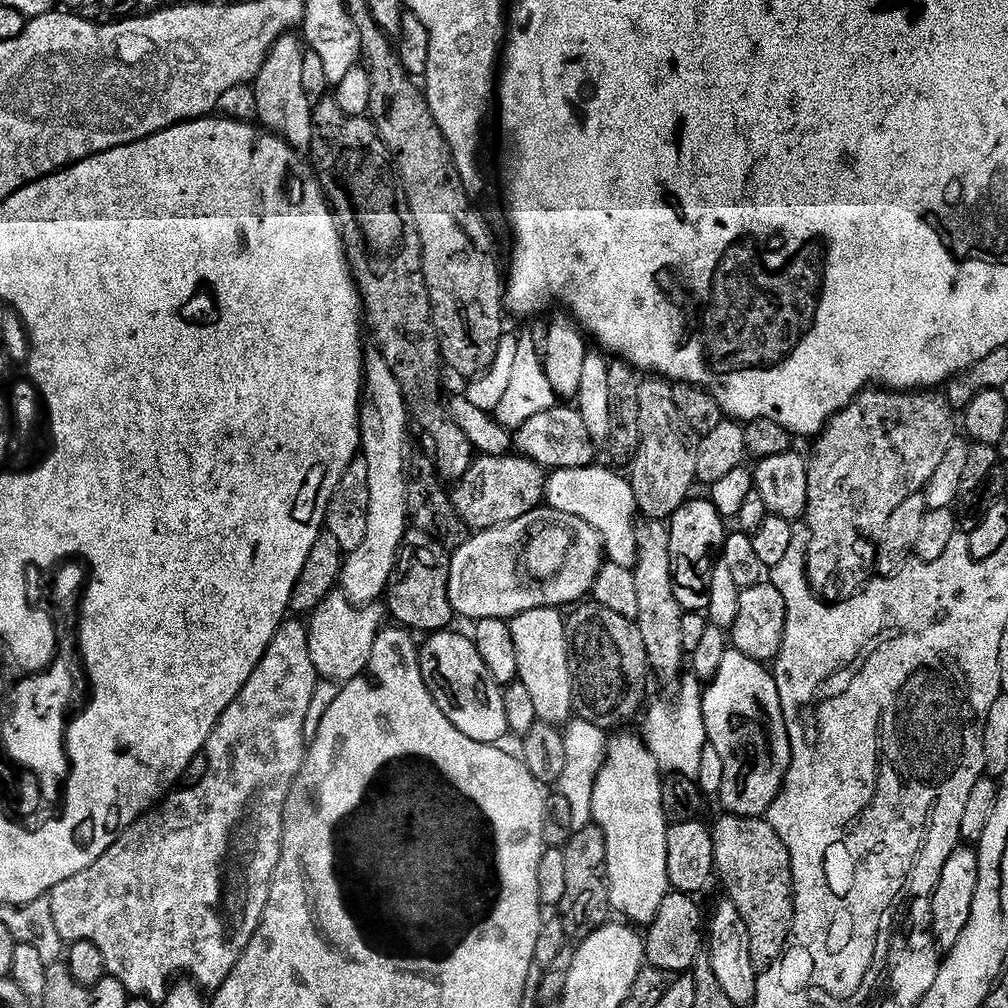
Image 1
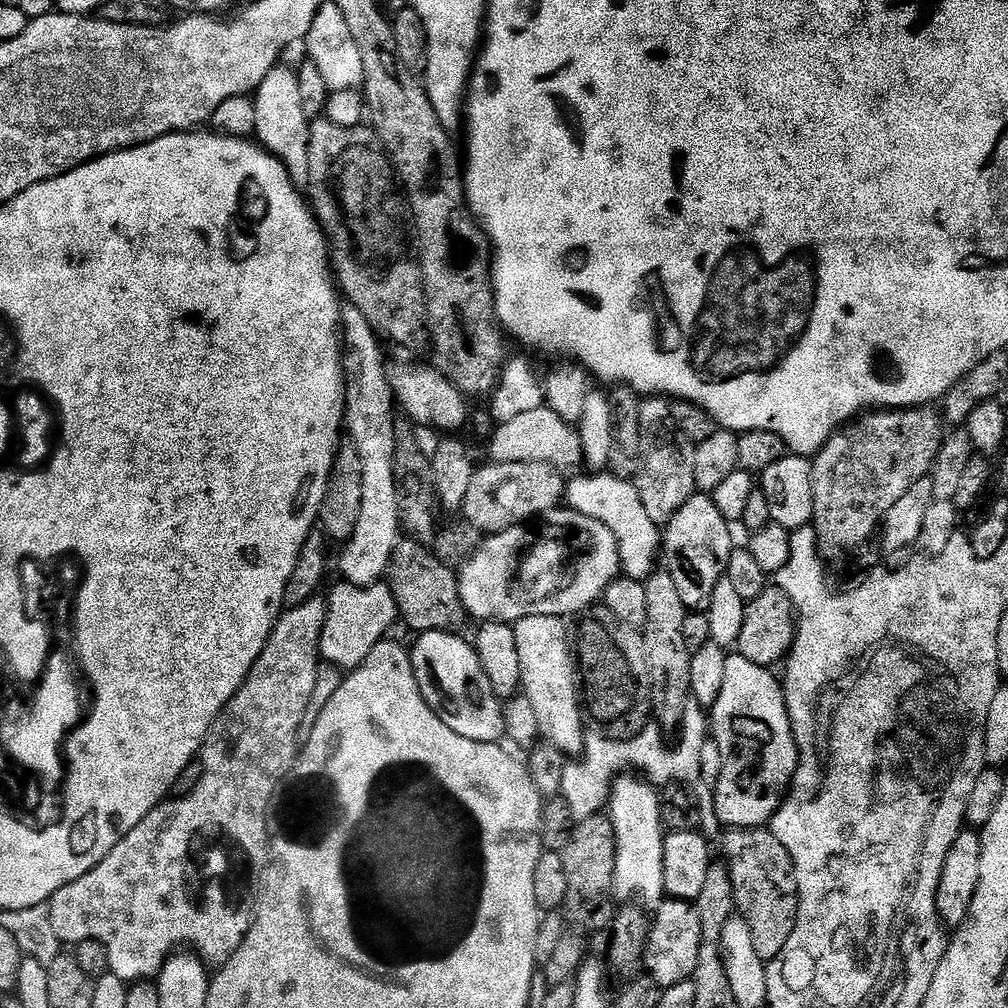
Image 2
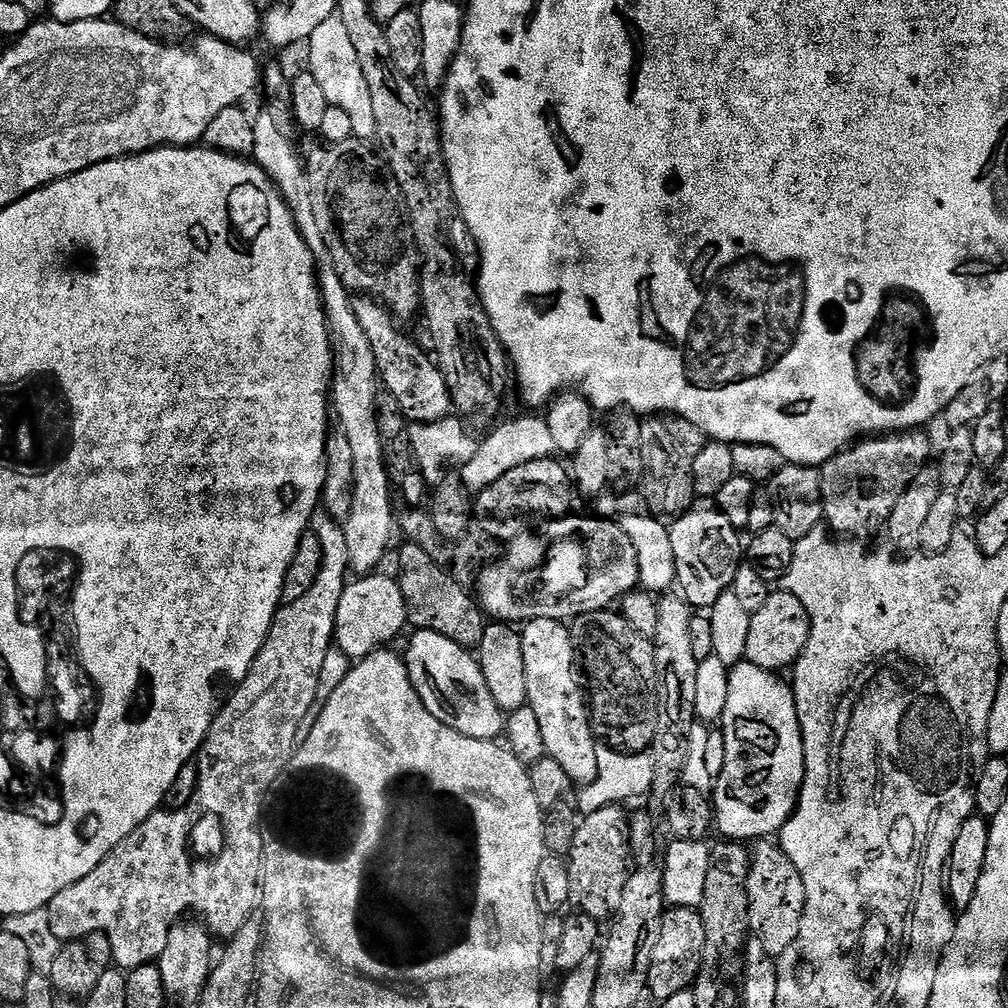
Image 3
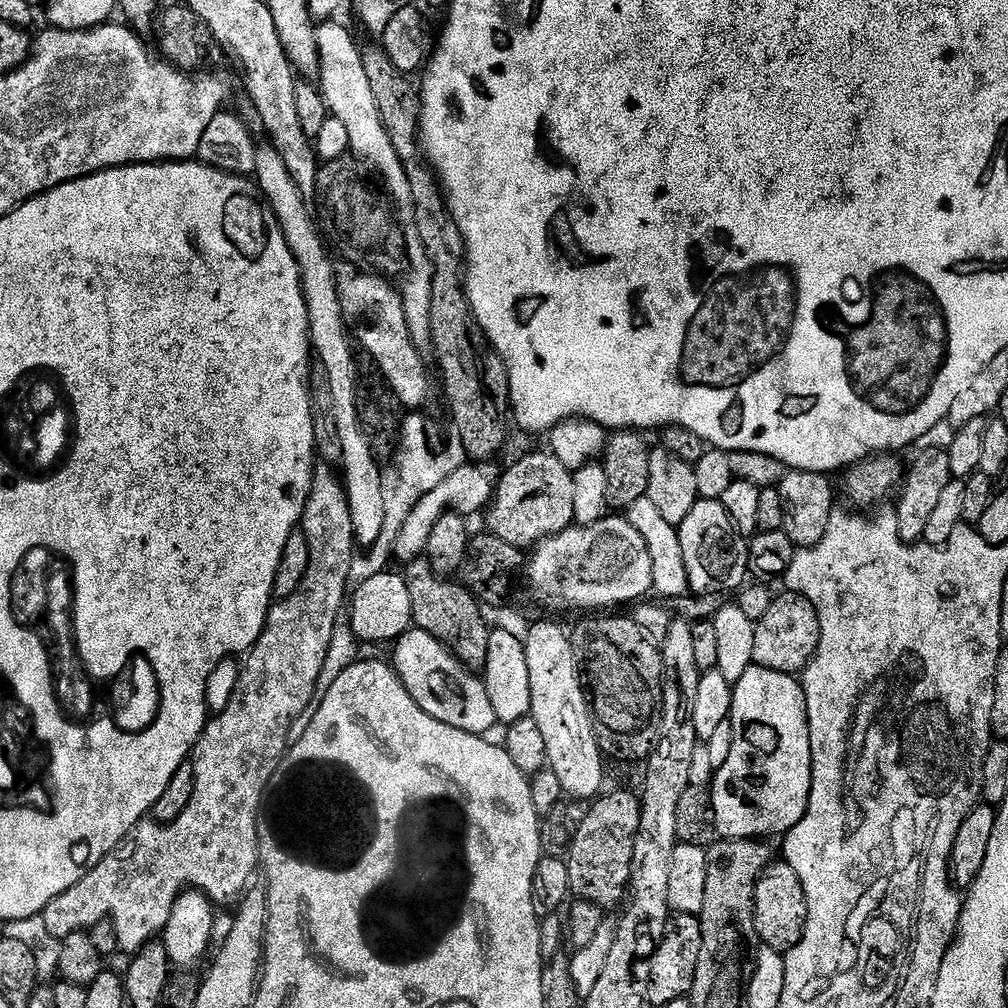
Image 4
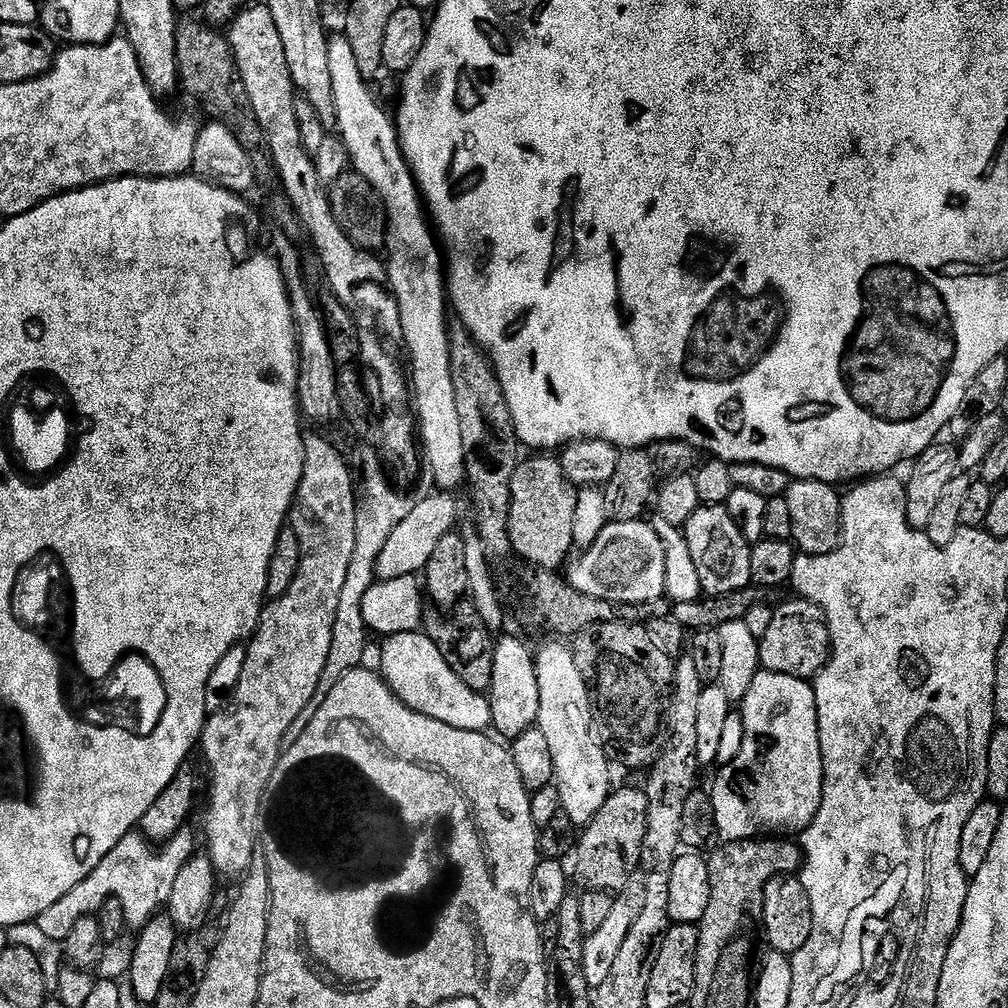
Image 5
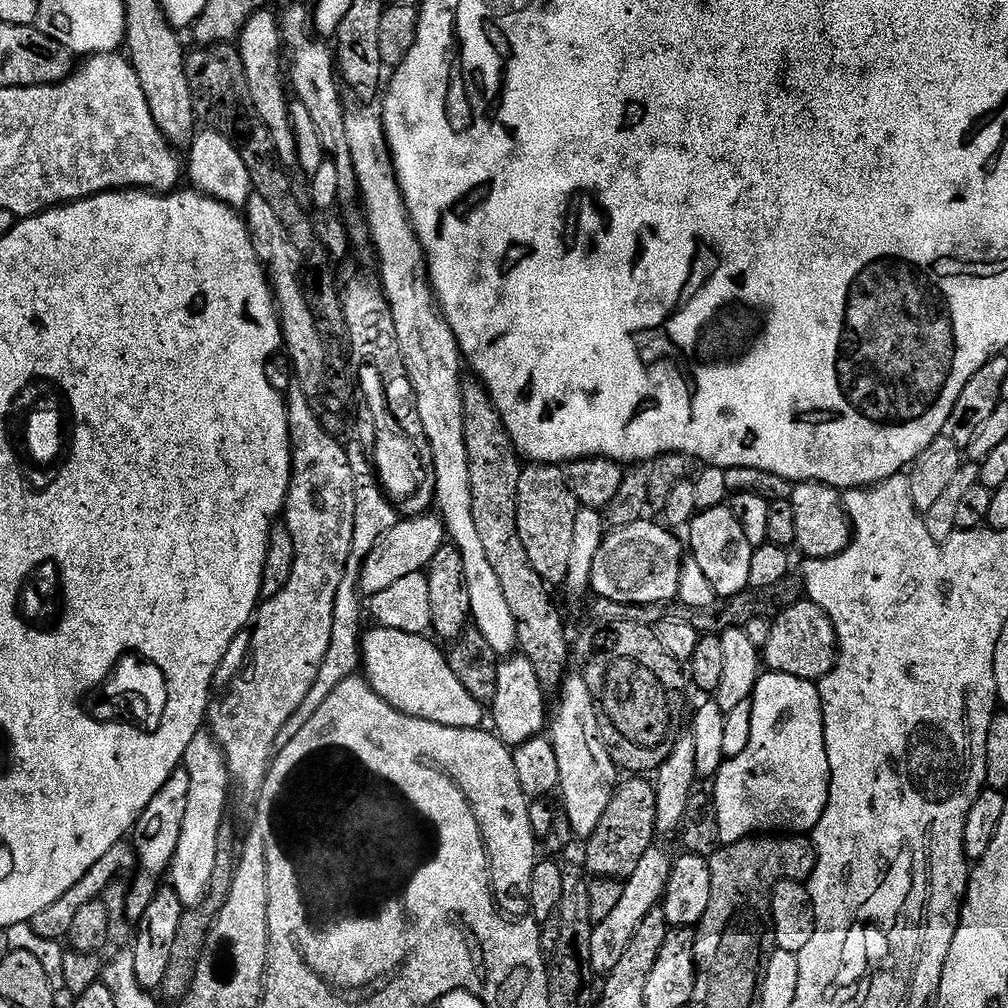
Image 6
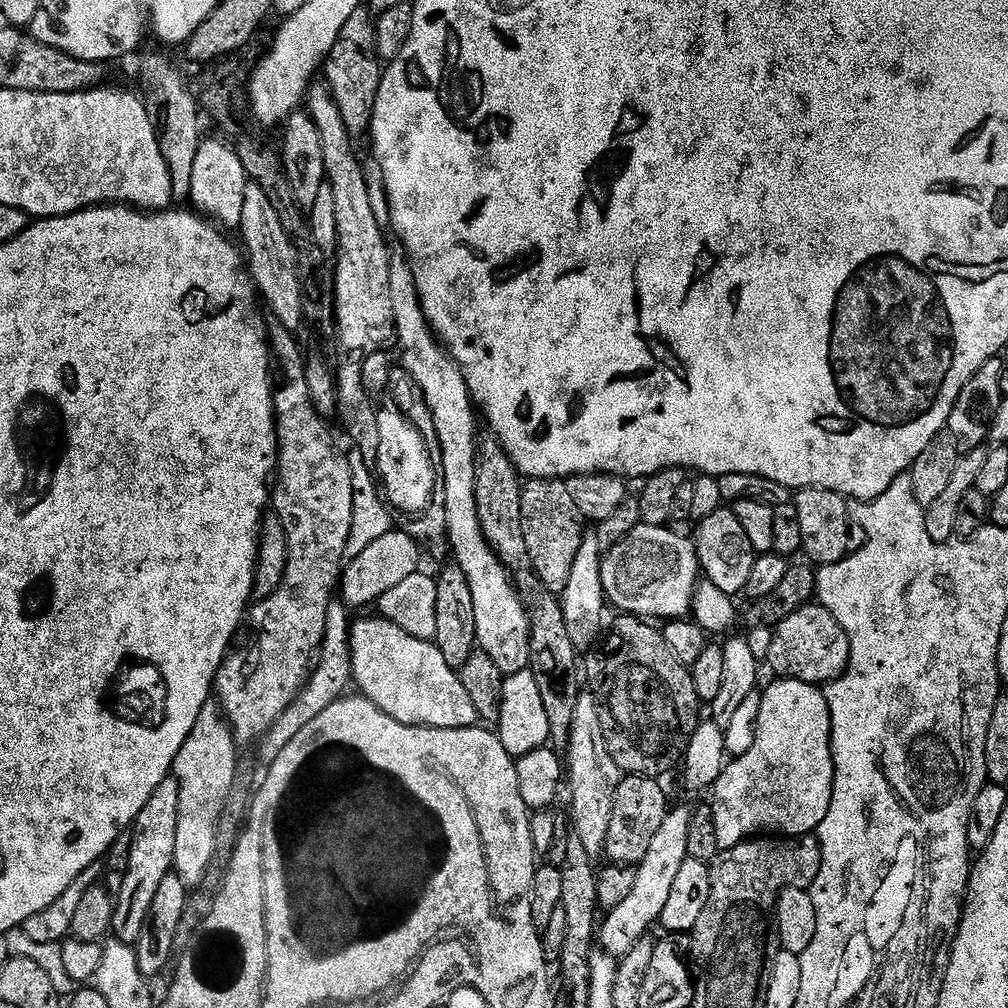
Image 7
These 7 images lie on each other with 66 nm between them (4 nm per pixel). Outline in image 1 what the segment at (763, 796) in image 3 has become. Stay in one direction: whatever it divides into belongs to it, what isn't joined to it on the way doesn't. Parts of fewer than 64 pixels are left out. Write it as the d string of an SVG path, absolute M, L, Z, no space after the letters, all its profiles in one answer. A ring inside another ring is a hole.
M730 650L718 666L718 674L702 692L702 732L707 743L718 750L726 770L718 803L733 816L763 817L778 798L792 761L776 678L764 668L761 661Z

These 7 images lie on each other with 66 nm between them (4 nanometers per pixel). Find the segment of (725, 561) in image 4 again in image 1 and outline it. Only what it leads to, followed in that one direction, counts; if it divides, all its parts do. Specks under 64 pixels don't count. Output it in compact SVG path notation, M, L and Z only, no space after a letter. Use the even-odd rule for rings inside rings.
M689 498L672 515L668 524L670 534L670 570L674 582L674 598L678 598L680 607L685 612L704 612L710 602L710 582L724 547L726 535L725 517L718 514L711 499L696 500Z

